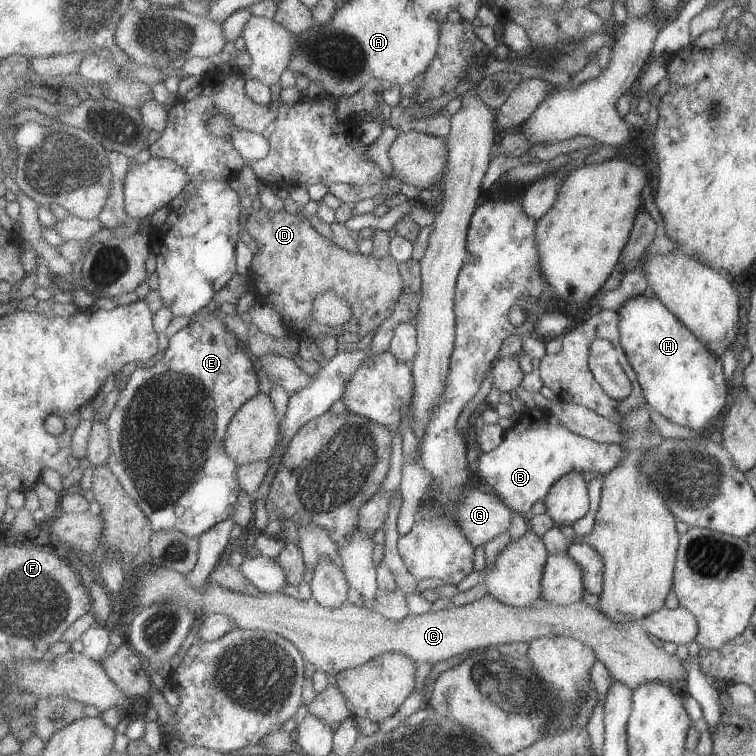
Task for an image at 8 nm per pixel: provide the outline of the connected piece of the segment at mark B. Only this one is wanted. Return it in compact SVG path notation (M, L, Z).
M547 409L543 412L531 410L521 413L513 425L503 431L501 442L491 452L480 454L478 458L478 476L488 484L500 500L511 510L526 517L529 516L529 508L536 500L543 500L549 487L561 476L569 472L594 472L600 475L607 474L611 468L615 468L623 458L623 448L613 443L598 443L594 440L577 436L565 426L559 424L559 420Z

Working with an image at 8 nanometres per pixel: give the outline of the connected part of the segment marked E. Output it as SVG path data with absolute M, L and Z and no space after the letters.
M215 312L197 313L186 327L176 332L169 341L165 342L166 352L162 359L156 365L139 365L129 376L127 385L120 390L120 399L111 412L107 423L110 432L109 468L120 479L121 484L128 491L129 496L137 501L137 504L145 511L147 518L153 523L154 532L161 530L179 530L191 538L199 538L201 534L212 529L219 522L231 518L236 513L239 497L242 493L241 483L237 480L237 470L240 467L231 456L228 450L225 450L225 436L233 417L237 412L251 400L255 398L262 390L266 388L263 383L262 375L259 374L258 360L248 351L244 352L243 345L235 334L228 330L223 323L220 314Z

